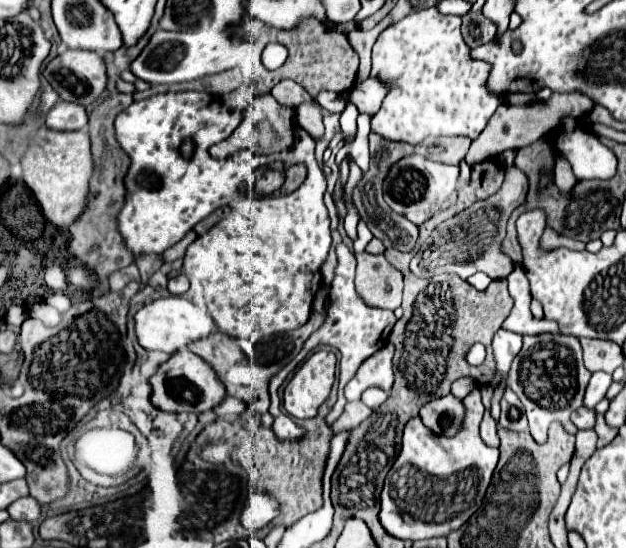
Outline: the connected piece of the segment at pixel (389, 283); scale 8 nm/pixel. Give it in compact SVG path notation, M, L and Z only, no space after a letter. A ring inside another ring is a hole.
M367 252L357 254L357 276L355 288L359 298L373 306L395 310L401 306L403 292L403 274L395 270L383 254L373 256ZM369 262L369 266L367 266Z

